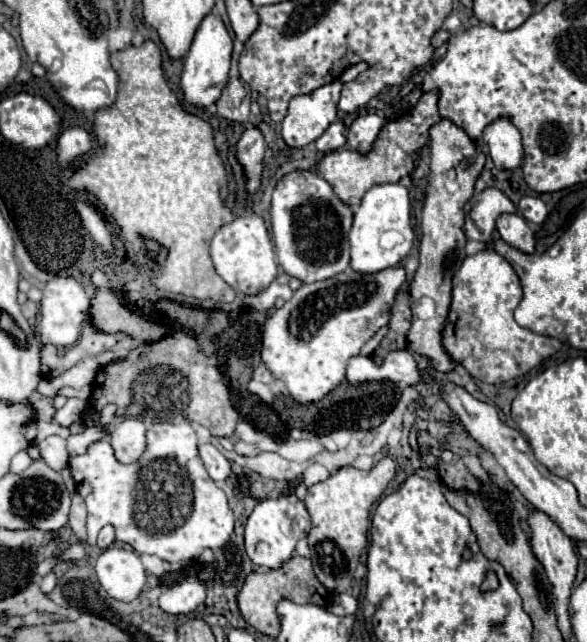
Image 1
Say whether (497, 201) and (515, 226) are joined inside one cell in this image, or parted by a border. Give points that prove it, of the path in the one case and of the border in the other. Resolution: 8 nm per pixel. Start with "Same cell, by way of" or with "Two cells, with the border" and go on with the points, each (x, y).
Two cells, with the border (496, 235), (497, 220), (503, 214), (510, 214), (516, 212)

